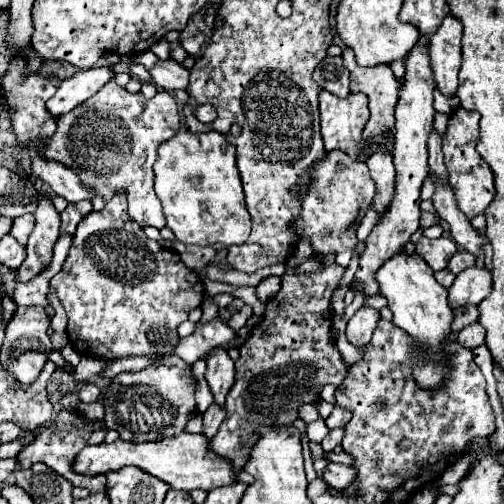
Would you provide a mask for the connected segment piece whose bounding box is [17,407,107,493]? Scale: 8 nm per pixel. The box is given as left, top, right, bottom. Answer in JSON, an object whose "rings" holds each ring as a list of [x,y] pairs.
{"rings":[[[63,407],[55,415],[53,423],[49,427],[41,429],[41,433],[35,435],[35,439],[17,455],[17,459],[19,459],[19,463],[21,463],[23,469],[29,469],[33,463],[41,461],[41,463],[49,465],[53,471],[65,475],[75,487],[87,487],[91,493],[99,493],[99,491],[105,491],[107,477],[105,475],[81,475],[81,473],[75,473],[73,471],[73,463],[75,463],[77,451],[81,451],[87,445],[103,443],[105,433],[107,433],[107,427],[105,427],[103,419],[91,421],[81,411],[77,411],[77,407]]]}

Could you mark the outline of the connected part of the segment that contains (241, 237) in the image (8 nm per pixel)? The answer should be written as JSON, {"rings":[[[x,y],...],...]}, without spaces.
{"rings":[[[179,131],[157,149],[155,193],[163,205],[167,227],[175,239],[187,245],[209,245],[215,251],[233,243],[245,243],[251,231],[251,215],[245,205],[235,147],[219,131]]]}

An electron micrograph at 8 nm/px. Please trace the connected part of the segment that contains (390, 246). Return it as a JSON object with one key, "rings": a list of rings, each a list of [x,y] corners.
{"rings":[[[413,47],[405,59],[405,83],[399,91],[399,103],[395,109],[395,147],[393,147],[393,163],[397,169],[395,179],[395,195],[383,215],[379,217],[377,225],[373,227],[371,235],[365,241],[365,251],[359,261],[359,271],[355,273],[355,281],[359,283],[357,289],[365,291],[367,295],[377,295],[377,283],[373,283],[373,273],[377,267],[381,267],[381,261],[389,259],[397,247],[403,247],[411,235],[419,229],[419,217],[421,217],[421,185],[425,177],[429,175],[429,163],[427,163],[427,139],[433,129],[433,73],[429,67],[429,53],[427,47]]]}

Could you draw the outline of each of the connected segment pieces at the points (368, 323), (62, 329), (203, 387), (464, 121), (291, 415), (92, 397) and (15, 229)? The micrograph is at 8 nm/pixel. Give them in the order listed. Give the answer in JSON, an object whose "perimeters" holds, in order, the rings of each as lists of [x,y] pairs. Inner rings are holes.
{"perimeters":[[[[363,305],[347,323],[347,339],[355,345],[355,347],[363,347],[371,341],[371,335],[379,323],[381,315],[377,309]]],[[[49,295],[47,299],[49,299],[49,303],[53,305],[53,309],[55,310],[55,315],[51,318],[50,326],[53,328],[55,333],[65,334],[67,326],[67,315],[64,308],[62,307],[61,303],[57,303],[57,297]]],[[[201,379],[199,385],[197,385],[195,401],[197,401],[197,411],[199,411],[199,413],[203,413],[203,411],[213,403],[213,393],[211,393],[209,385],[205,383],[205,379]]],[[[457,107],[457,111],[453,111],[449,117],[449,127],[447,127],[447,133],[443,137],[443,153],[445,153],[445,165],[449,171],[449,187],[455,193],[459,209],[465,215],[469,215],[471,219],[475,215],[483,213],[495,197],[493,171],[475,149],[477,139],[479,139],[479,125],[477,123],[479,123],[477,111],[467,111],[463,107]]],[[[299,239],[285,267],[287,267],[287,273],[281,277],[281,291],[267,303],[263,321],[257,327],[253,327],[251,337],[239,347],[241,357],[235,361],[235,369],[237,369],[235,385],[231,387],[227,395],[227,417],[221,423],[217,435],[211,439],[211,447],[221,455],[229,455],[229,459],[233,459],[233,465],[237,469],[245,465],[253,445],[261,439],[261,427],[293,425],[295,419],[299,419],[297,415],[299,405],[305,405],[305,403],[315,405],[319,401],[321,389],[329,383],[339,387],[349,371],[349,365],[345,365],[345,361],[341,359],[337,343],[333,339],[333,319],[329,309],[331,295],[339,287],[345,267],[335,263],[335,255],[315,255],[309,239]],[[309,257],[315,257],[317,261],[321,261],[323,269],[297,275],[295,273],[297,267],[303,265]]],[[[85,383],[79,389],[79,399],[83,403],[95,403],[99,399],[99,389],[95,385],[91,385],[91,383]]],[[[33,213],[21,215],[21,217],[17,217],[17,219],[13,221],[11,235],[13,235],[19,243],[25,245],[27,239],[29,239],[29,235],[31,235],[31,231],[33,231],[33,227],[35,227],[35,215],[33,215]]]]}

